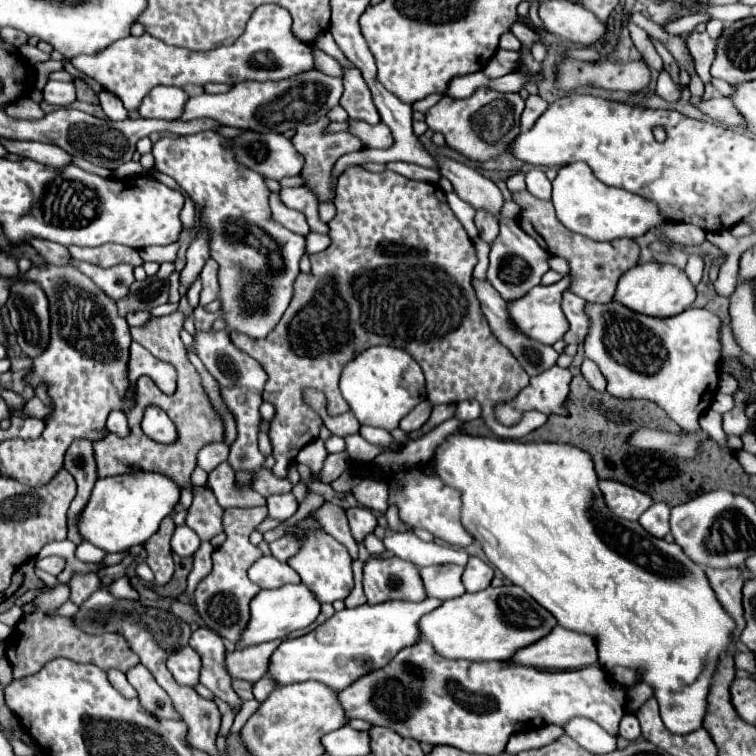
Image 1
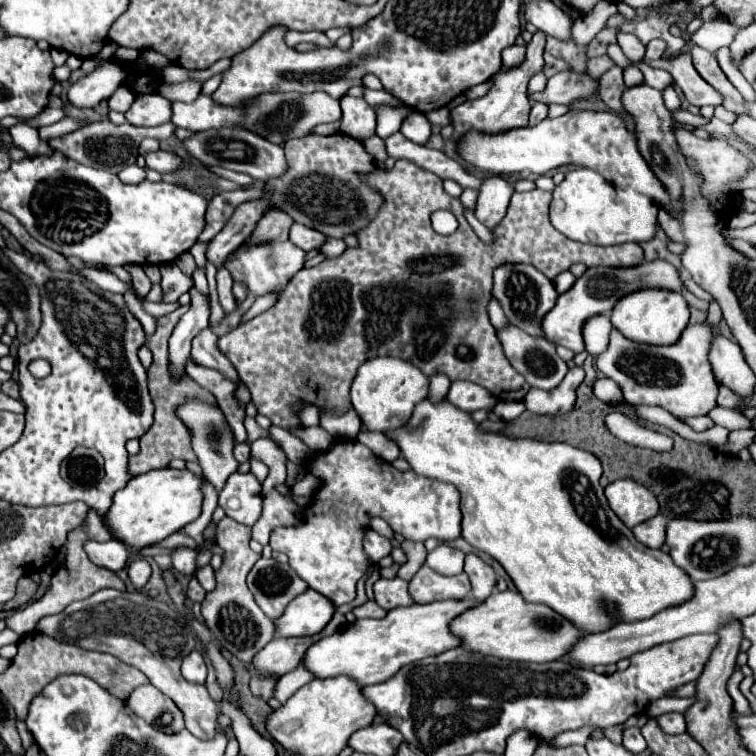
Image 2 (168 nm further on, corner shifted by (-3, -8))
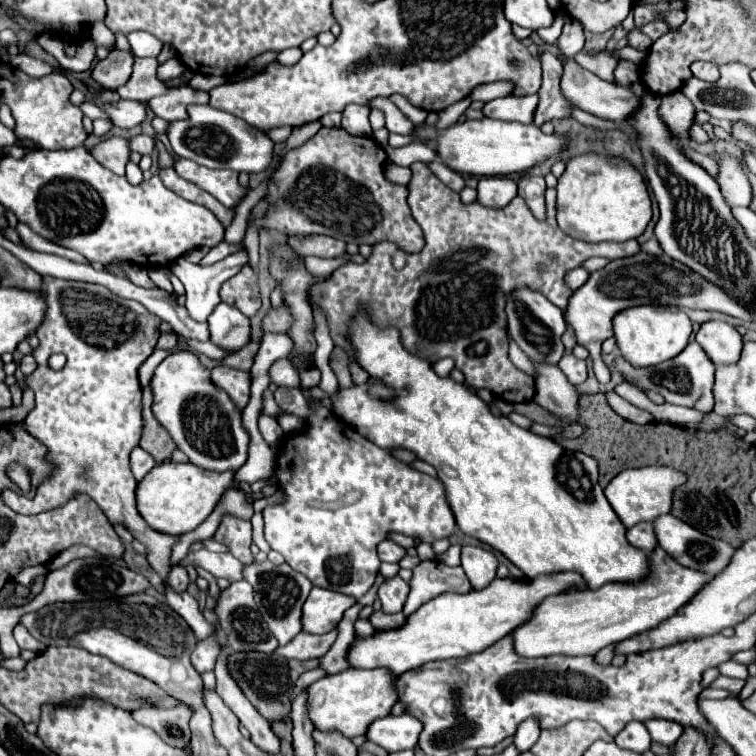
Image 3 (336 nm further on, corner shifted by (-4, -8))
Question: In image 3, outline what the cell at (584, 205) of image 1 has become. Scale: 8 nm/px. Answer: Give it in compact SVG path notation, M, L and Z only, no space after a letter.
M583 154L571 158L557 184L557 224L567 236L577 236L585 242L625 242L643 234L651 220L651 198L643 176L625 160L605 158L597 154Z

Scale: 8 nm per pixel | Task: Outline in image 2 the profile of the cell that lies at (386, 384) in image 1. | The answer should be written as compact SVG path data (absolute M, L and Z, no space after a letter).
M390 356L364 362L350 388L350 400L360 420L374 432L400 428L412 416L412 408L428 396L428 378L406 360L392 360Z

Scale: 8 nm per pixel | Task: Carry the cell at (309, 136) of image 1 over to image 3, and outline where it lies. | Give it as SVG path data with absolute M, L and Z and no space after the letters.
M321 128L303 146L285 154L283 162L267 182L263 200L269 208L261 218L255 218L257 230L279 230L285 236L325 234L355 244L375 244L379 240L391 240L405 252L419 252L425 244L423 232L411 216L407 206L407 186L391 184L383 176L383 164L387 160L385 150L369 136L351 136L343 128Z

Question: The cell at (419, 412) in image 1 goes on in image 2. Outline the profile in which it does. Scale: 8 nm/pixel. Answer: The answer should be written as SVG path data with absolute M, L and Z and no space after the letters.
M434 374L430 378L430 400L438 402L448 394L450 388L450 378L446 374Z

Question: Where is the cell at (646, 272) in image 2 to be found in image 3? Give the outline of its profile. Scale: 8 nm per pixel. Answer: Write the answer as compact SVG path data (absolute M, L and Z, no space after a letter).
M639 252L629 258L613 260L605 268L593 272L589 280L573 292L569 298L569 304L563 312L567 326L573 328L577 344L585 346L589 350L589 356L593 360L595 376L601 384L609 382L609 368L601 360L601 342L609 336L613 336L611 318L631 306L639 304L663 304L663 306L679 306L679 308L697 308L697 310L717 310L741 320L753 320L755 316L739 306L731 296L727 296L717 286L709 284L707 280L701 280L697 274L693 274L687 266L681 262L671 260L669 256L651 256L647 252Z

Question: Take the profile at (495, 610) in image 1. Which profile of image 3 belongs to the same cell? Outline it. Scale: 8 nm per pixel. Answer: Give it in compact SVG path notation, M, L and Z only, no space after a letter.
M659 546L651 554L651 566L653 566L653 572L645 580L635 582L635 584L605 584L597 590L581 590L581 592L571 592L571 594L547 596L543 602L535 606L531 618L513 630L511 636L513 636L515 652L525 658L541 658L541 656L555 656L555 654L593 656L595 652L599 652L601 648L609 644L615 644L619 640L625 640L639 632L655 628L659 622L673 616L693 594L701 590L701 584L705 584L711 578L709 574L701 574L701 572L695 572L691 568L677 564Z

